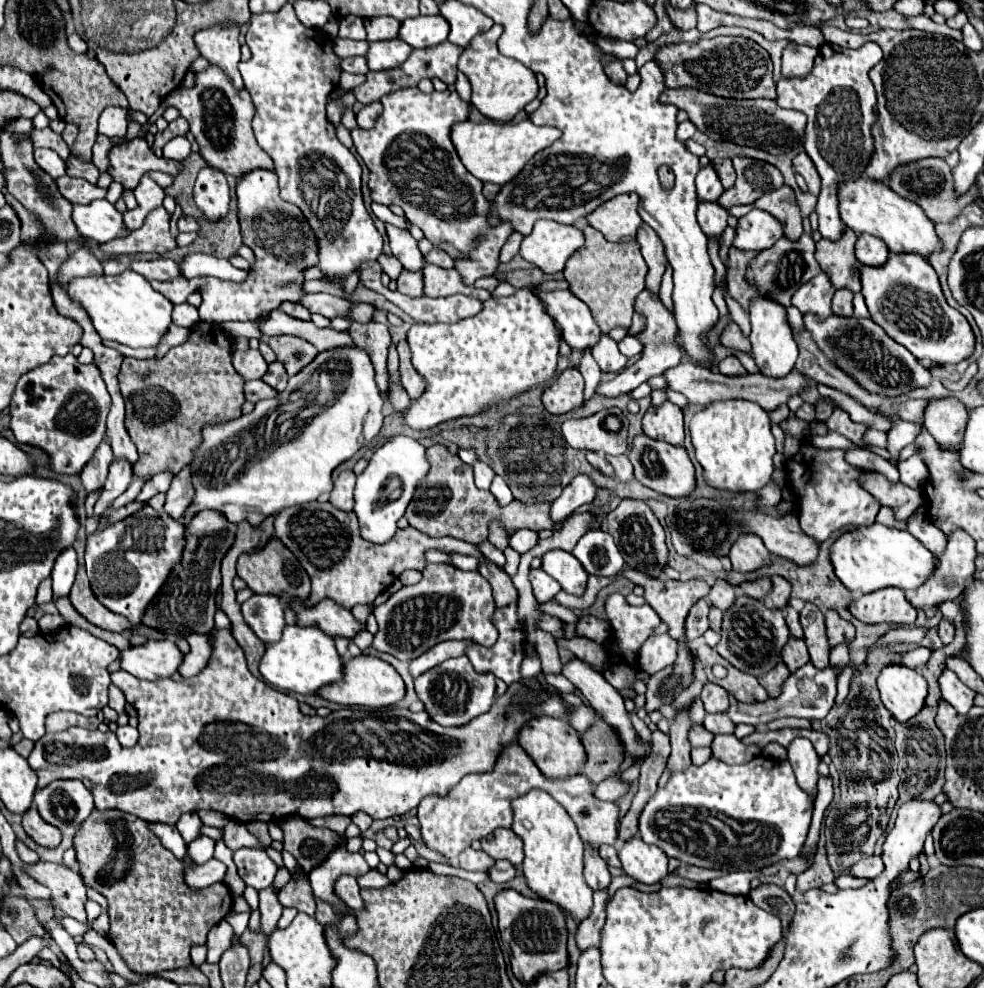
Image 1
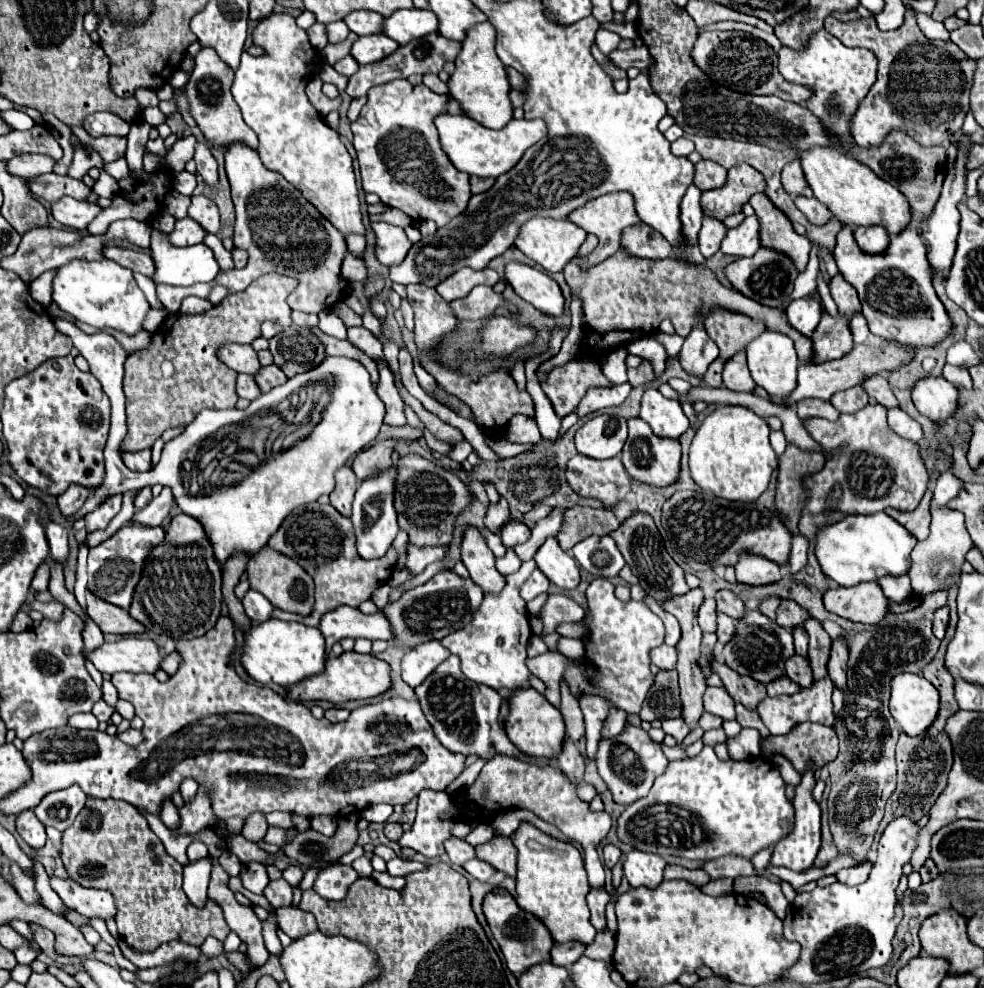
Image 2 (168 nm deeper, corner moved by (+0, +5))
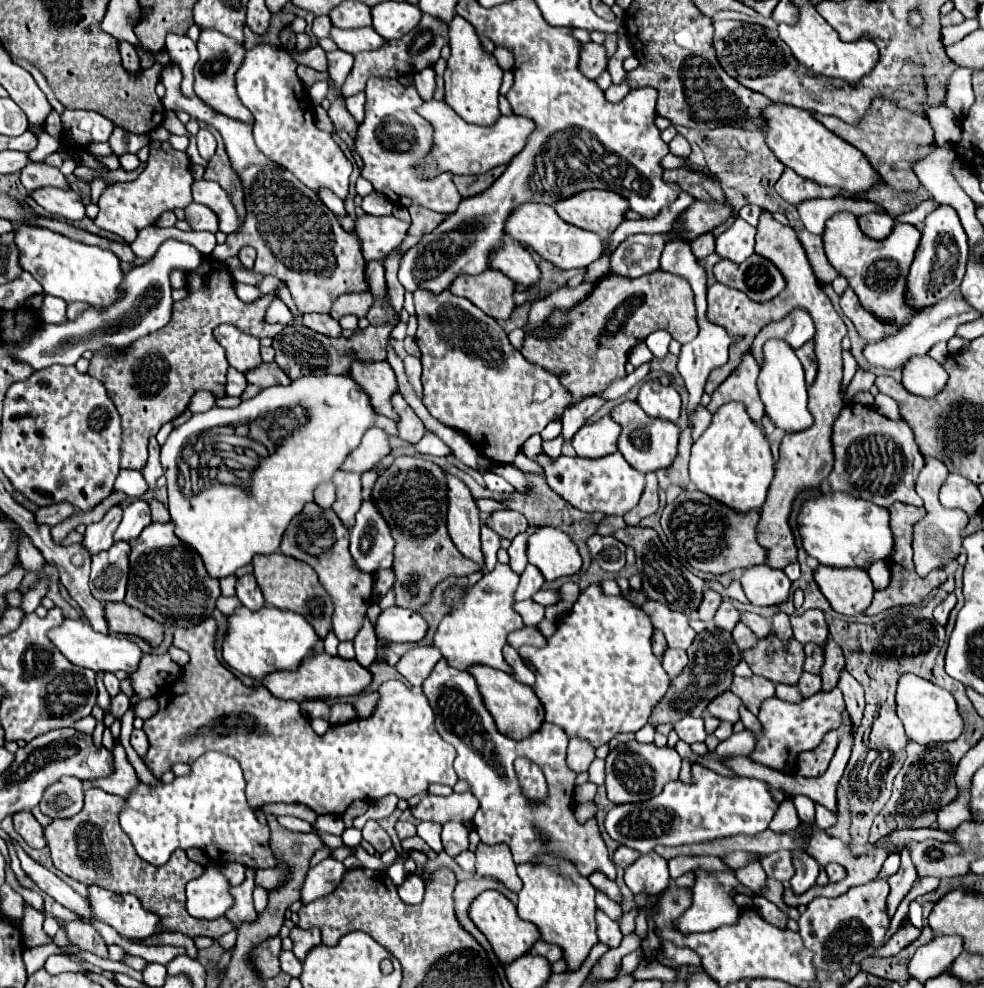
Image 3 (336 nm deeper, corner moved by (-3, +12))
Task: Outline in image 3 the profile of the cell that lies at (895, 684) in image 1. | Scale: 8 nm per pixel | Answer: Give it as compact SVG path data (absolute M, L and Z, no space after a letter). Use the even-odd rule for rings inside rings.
M905 673L897 683L897 715L905 725L907 737L921 745L953 741L955 737L959 737L959 731L963 731L963 721L957 713L953 695L943 687L913 673Z

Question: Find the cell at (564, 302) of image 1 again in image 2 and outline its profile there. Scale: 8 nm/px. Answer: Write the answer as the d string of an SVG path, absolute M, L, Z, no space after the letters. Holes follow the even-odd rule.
M510 262L504 268L504 280L522 300L530 302L534 308L554 318L562 316L564 296L558 284L546 272L520 262Z

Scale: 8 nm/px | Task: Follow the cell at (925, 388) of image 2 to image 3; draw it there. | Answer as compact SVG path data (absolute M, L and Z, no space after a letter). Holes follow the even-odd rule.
M929 355L913 357L903 367L903 387L917 397L935 397L947 385L947 371Z

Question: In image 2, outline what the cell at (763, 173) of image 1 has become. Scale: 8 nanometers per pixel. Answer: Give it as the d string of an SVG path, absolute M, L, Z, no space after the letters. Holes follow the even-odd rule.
M738 164L728 172L728 182L724 188L702 192L700 204L704 206L704 216L724 220L734 212L742 212L742 206L758 192L766 190L764 176L748 164ZM714 212L714 214L706 214Z

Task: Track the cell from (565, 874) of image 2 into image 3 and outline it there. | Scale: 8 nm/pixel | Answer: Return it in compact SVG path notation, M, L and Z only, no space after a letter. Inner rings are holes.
M541 853L537 861L519 863L517 871L523 881L517 903L519 917L535 923L541 931L541 939L559 945L565 953L565 961L571 965L571 971L577 969L589 955L591 947L597 943L595 887L569 859L555 857L553 853ZM561 871L565 871L565 875Z

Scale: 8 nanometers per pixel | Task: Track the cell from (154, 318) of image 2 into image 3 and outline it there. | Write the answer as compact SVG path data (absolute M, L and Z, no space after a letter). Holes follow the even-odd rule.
M167 239L161 243L157 253L147 263L137 265L133 271L127 273L127 297L119 301L119 305L111 305L111 309L91 307L77 321L67 321L63 325L43 323L35 331L35 337L31 337L31 341L17 345L15 349L11 349L11 353L15 353L15 357L19 357L21 361L27 361L35 371L39 371L53 363L75 365L77 359L83 355L83 351L95 351L99 349L99 345L115 345L117 349L125 349L135 339L167 325L167 321L171 319L171 305L173 305L171 283L169 283L171 273L175 269L189 273L197 269L205 257L207 255L203 255L189 243Z

